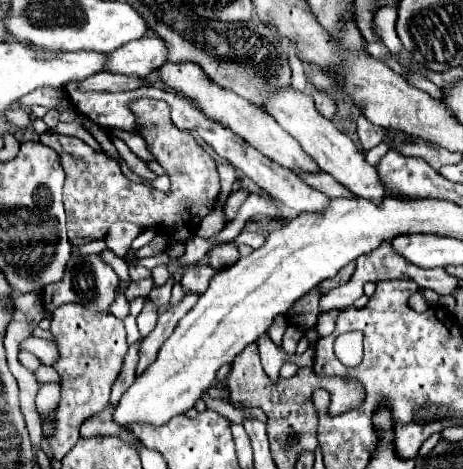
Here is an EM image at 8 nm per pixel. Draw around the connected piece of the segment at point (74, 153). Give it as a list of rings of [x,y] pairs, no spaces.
[[[149,100],[149,118],[141,120],[139,134],[147,140],[157,162],[167,170],[171,178],[171,190],[157,192],[149,188],[141,188],[141,184],[131,182],[119,170],[119,164],[103,152],[95,152],[87,144],[79,144],[79,138],[61,136],[53,132],[43,132],[39,142],[51,146],[63,164],[67,174],[63,186],[63,204],[67,212],[67,230],[69,240],[79,238],[105,238],[109,226],[117,220],[129,220],[141,224],[145,228],[159,226],[171,232],[175,226],[175,218],[185,212],[189,206],[205,206],[213,208],[219,194],[219,174],[215,160],[207,154],[207,150],[191,136],[191,132],[183,132],[171,124],[169,106],[163,100]]]

